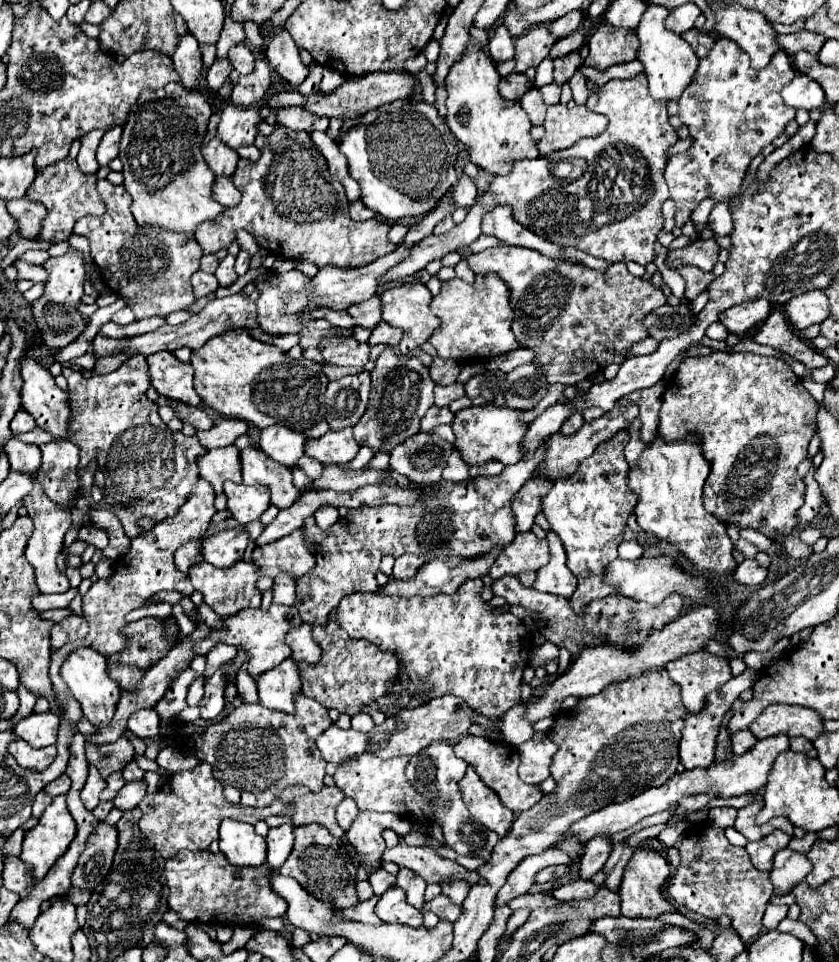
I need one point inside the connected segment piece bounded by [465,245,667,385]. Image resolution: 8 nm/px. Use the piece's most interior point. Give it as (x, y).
(577, 320)

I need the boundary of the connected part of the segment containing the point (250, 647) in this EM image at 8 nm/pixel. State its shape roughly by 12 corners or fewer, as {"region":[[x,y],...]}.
{"region":[[295,607],[241,609],[195,649],[243,647],[257,677],[291,655],[285,635],[303,621]]}

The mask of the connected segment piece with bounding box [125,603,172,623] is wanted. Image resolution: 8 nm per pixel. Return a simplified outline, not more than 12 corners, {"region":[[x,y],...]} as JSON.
{"region":[[159,603],[133,610],[125,619],[131,623],[145,617],[164,619],[172,606]]}

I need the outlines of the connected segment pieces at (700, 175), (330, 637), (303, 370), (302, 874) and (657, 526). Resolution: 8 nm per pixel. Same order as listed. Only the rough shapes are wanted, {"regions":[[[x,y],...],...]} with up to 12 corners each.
{"regions":[[[719,37],[679,99],[695,143],[665,167],[677,227],[737,193],[795,117],[795,69]],[[337,623],[313,625],[323,655],[301,693],[355,715],[395,683],[399,661]],[[245,329],[193,351],[207,407],[307,441],[329,431],[313,361]],[[321,825],[297,827],[279,871],[337,911],[359,903],[357,865]],[[655,439],[629,471],[637,525],[713,577],[737,567],[703,507],[697,439]]]}

